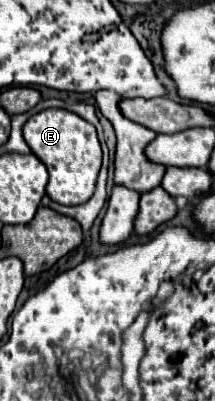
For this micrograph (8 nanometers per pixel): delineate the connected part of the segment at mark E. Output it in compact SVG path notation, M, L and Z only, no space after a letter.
M42 110L24 124L24 140L50 172L46 194L54 202L64 206L78 206L90 200L102 166L102 148L96 136L96 128L90 122L68 110Z

